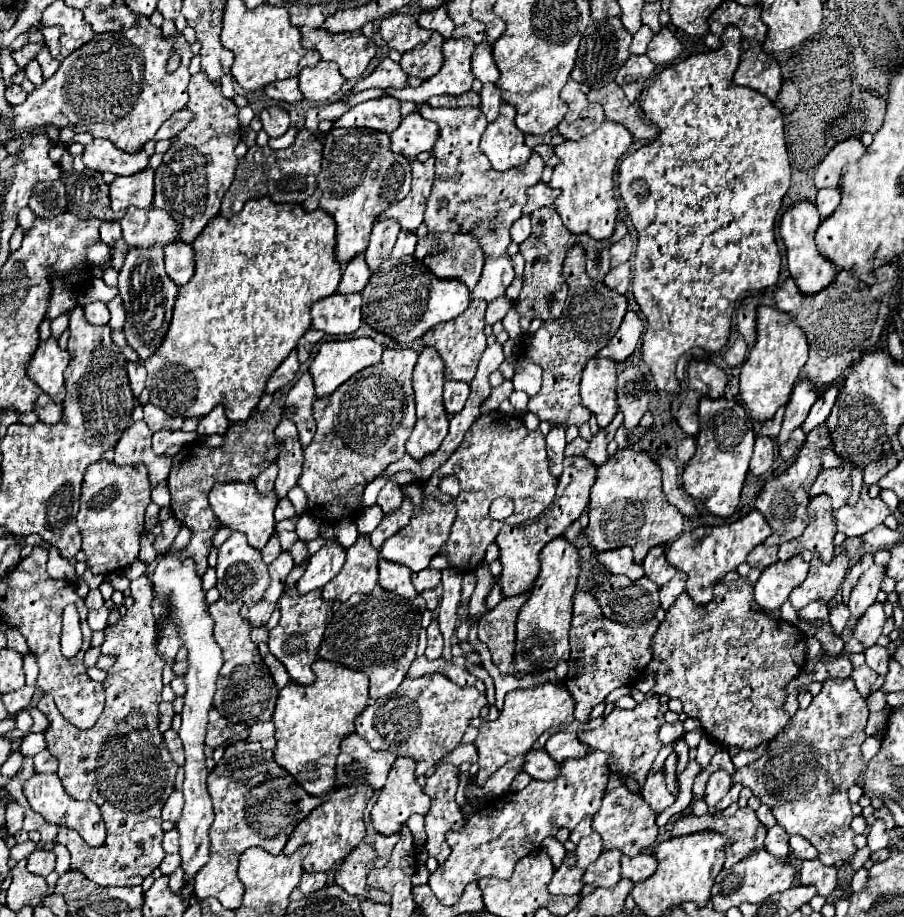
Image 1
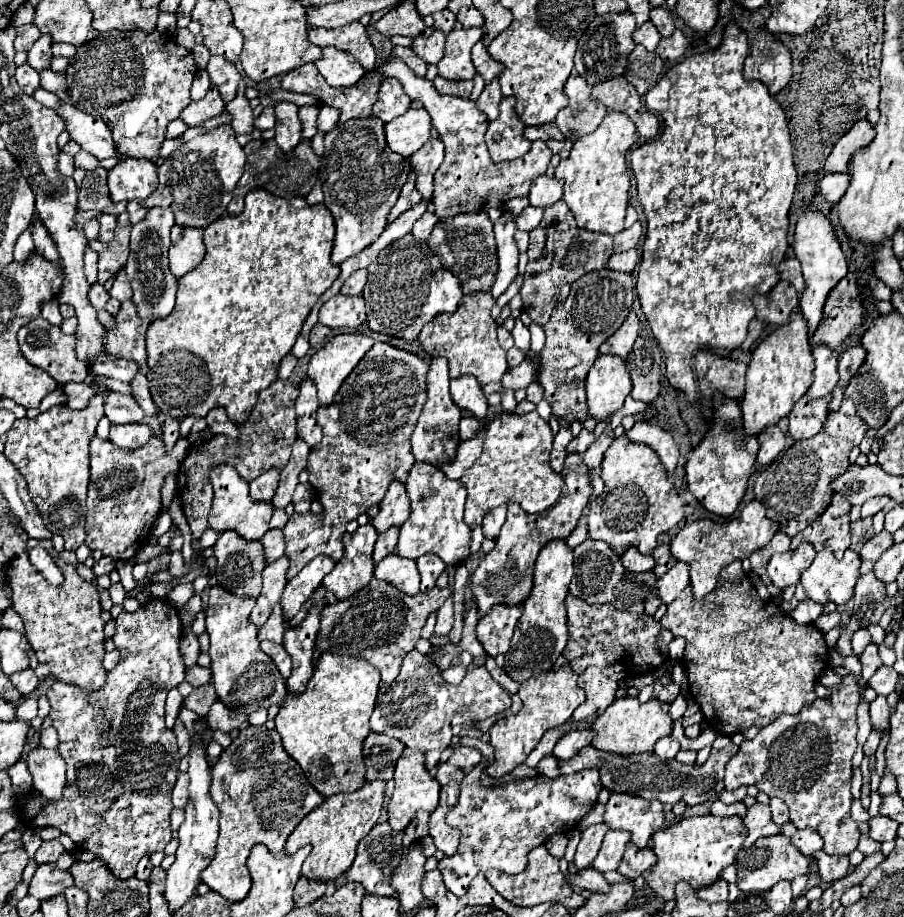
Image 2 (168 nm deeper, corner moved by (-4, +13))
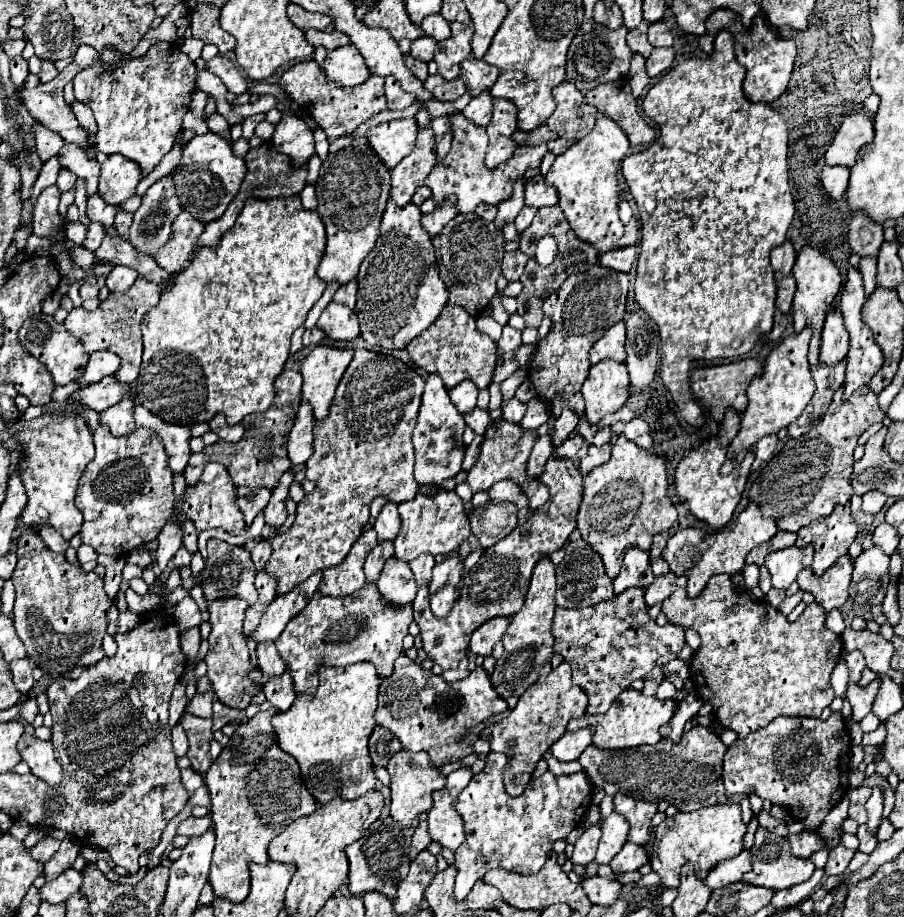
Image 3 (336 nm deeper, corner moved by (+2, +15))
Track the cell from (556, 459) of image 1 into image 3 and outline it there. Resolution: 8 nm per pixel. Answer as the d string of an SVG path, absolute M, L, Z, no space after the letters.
M541 436L537 438L533 450L531 450L531 456L529 456L529 462L527 462L527 472L529 476L537 478L545 466L545 462L553 456L553 444L551 444L551 436Z

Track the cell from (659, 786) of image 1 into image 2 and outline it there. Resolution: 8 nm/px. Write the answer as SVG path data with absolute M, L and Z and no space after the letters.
M671 736L661 738L661 740L655 744L655 756L657 756L659 760L663 760L663 762L675 758L677 752L679 752L679 744L677 744Z

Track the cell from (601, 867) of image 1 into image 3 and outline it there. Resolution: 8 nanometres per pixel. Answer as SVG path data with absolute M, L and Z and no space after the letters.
M613 812L611 816L607 816L601 822L601 830L603 830L603 836L601 836L601 842L599 842L599 850L597 850L595 862L597 864L609 864L613 860L613 856L627 842L629 824L627 824L627 820L621 814Z

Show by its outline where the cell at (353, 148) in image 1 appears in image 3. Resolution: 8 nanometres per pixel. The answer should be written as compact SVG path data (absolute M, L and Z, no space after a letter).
M349 134L331 142L329 158L321 166L321 176L315 188L319 200L317 212L327 230L327 248L317 268L317 276L325 282L343 286L357 278L363 258L371 252L377 240L379 222L389 200L391 170L381 164L363 136L353 138Z

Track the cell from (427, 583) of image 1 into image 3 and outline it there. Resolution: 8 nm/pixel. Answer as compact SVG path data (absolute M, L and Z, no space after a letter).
M551 458L549 464L545 464L545 472L541 472L541 476L537 478L551 492L551 498L541 508L537 508L537 512L529 512L529 502L525 500L525 492L521 492L521 488L517 488L517 484L513 484L511 480L497 482L493 484L493 488L489 488L491 500L515 502L515 506L519 508L519 528L517 532L501 540L497 546L487 548L481 560L469 570L465 578L465 586L461 590L461 598L455 602L453 610L449 612L449 618L437 620L437 616L433 616L430 608L429 584L432 569L436 564L435 557L430 554L421 554L413 562L409 562L409 568L413 570L417 580L417 596L413 600L413 610L415 610L415 622L419 624L421 636L423 636L423 650L435 664L439 664L445 670L457 668L461 658L467 656L469 638L483 622L495 616L511 618L521 610L529 588L533 566L541 558L551 556L555 550L561 550L567 538L571 536L571 532L575 530L575 516L581 504L583 486L581 486L581 474L573 464L573 460Z

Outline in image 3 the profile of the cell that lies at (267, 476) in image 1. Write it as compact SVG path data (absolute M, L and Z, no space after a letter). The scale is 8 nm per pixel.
M237 486L235 488L237 494L237 506L241 510L241 514L245 516L245 528L249 530L255 516L267 506L271 490L269 488L249 488L249 486Z

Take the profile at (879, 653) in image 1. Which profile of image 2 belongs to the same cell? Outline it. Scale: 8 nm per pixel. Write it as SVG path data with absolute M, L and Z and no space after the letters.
M869 644L865 648L865 652L859 656L859 660L863 664L863 672L861 672L861 680L863 682L869 682L869 678L875 674L875 670L879 670L879 666L883 666L877 644Z

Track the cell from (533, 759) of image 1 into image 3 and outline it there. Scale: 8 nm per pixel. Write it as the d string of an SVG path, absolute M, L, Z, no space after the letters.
M693 726L689 732L683 734L681 744L661 740L655 746L625 748L621 752L605 752L597 746L589 746L581 754L579 762L593 778L593 782L607 794L623 792L647 802L665 800L679 810L699 810L703 806L717 804L725 796L721 780L725 752L727 746L721 742L719 734L705 726Z

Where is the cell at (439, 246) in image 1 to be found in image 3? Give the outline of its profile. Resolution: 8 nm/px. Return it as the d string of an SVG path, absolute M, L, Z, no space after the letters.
M457 214L441 230L441 234L437 234L433 238L433 246L435 246L435 256L437 256L437 266L439 266L441 280L445 282L445 286L449 290L447 304L457 304L457 306L465 308L471 316L479 316L489 306L493 294L497 292L495 282L501 276L501 260L503 260L503 254L505 254L503 232L493 222L487 222L483 218L475 218L473 214Z

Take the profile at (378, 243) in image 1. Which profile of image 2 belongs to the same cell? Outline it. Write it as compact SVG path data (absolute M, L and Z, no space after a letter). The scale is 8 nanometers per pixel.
M411 174L411 176L409 176L409 180L405 182L405 186L403 186L401 194L399 194L399 200L397 200L397 202L395 202L395 206L391 208L391 212L389 212L387 220L389 220L389 222L397 220L405 210L413 208L417 202L421 202L421 194L415 190L415 174Z

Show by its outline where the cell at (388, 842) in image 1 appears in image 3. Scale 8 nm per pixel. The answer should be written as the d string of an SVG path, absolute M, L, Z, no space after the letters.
M421 820L421 824L415 828L413 842L411 842L411 856L415 858L419 852L423 852L431 844L431 836L427 832L427 820Z

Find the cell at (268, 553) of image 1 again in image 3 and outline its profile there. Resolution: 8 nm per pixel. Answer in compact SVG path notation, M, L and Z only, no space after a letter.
M269 540L259 542L259 544L251 550L251 560L253 560L253 564L255 564L257 570L263 570L263 568L265 568L265 562L269 560L269 556L271 556L271 542L269 542Z

